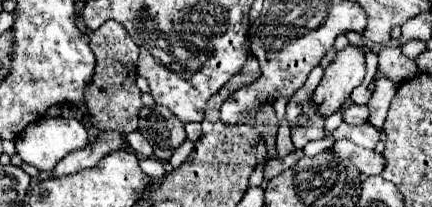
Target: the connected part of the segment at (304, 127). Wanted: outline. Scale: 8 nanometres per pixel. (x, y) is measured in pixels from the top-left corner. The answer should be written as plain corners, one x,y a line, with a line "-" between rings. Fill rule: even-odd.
316,66
308,74
300,92
296,92
296,96
292,96
288,102
286,120
292,120
290,124
292,124
294,148
304,148
306,142
324,138
324,122
316,120
316,112
312,112
312,108
308,108
308,96
312,96
312,92
316,90
318,82
322,80
322,74
324,74
324,68

